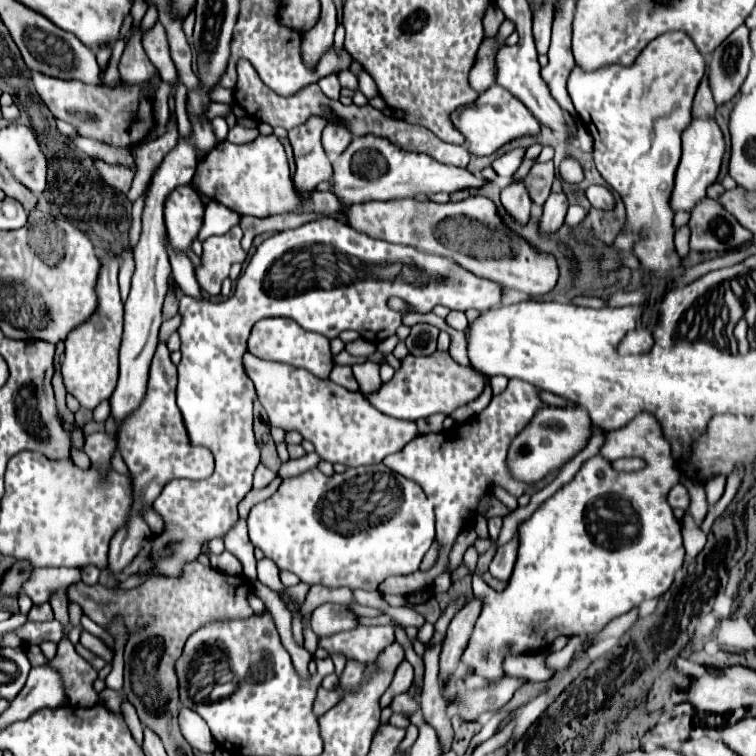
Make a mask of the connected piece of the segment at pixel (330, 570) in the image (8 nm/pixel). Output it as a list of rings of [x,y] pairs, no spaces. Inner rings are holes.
[[[371,464],[347,468],[345,474],[335,474],[331,478],[319,470],[309,470],[307,474],[283,480],[271,498],[251,508],[247,528],[253,546],[261,548],[279,570],[297,574],[301,582],[373,592],[379,590],[379,584],[389,576],[413,574],[419,570],[425,552],[435,540],[435,514],[419,484],[391,472],[385,464]]]

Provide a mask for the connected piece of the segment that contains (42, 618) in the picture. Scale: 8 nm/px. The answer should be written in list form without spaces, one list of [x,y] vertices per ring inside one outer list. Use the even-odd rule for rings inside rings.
[[[41,604],[41,606],[33,606],[29,610],[29,620],[33,622],[49,622],[53,620],[53,610],[51,610],[51,604]]]

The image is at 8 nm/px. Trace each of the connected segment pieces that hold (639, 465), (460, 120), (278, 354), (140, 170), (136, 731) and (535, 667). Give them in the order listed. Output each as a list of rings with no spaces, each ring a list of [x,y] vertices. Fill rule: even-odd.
[[[621,458],[611,464],[617,472],[639,472],[646,466],[641,458]]]
[[[497,84],[493,86],[493,90],[479,94],[479,98],[473,102],[473,106],[465,106],[459,112],[455,110],[451,114],[451,120],[467,138],[467,150],[473,156],[491,156],[493,152],[497,152],[501,146],[509,144],[515,138],[541,134],[541,124],[529,112],[529,108],[523,106],[523,102],[519,98],[515,98],[513,94],[509,94],[507,90],[501,90]]]
[[[263,318],[259,320],[249,336],[249,352],[263,360],[273,362],[287,362],[297,368],[309,370],[317,378],[329,378],[329,372],[333,368],[331,364],[331,352],[329,352],[329,338],[303,330],[297,322],[289,318]]]
[[[171,122],[169,132],[165,136],[161,136],[159,140],[153,140],[153,142],[141,142],[139,146],[133,148],[133,158],[137,162],[137,174],[133,178],[129,192],[127,192],[131,202],[141,196],[141,192],[145,190],[145,186],[151,178],[153,168],[165,158],[165,154],[169,154],[169,150],[173,150],[177,140],[179,140],[177,126],[175,126],[175,122]]]
[[[127,700],[123,702],[123,710],[125,710],[125,716],[127,716],[125,720],[127,720],[127,726],[129,726],[133,738],[139,742],[139,746],[143,746],[143,726],[141,726],[141,722],[139,722],[133,706]]]
[[[537,653],[521,658],[507,658],[503,668],[509,677],[526,677],[532,682],[549,680],[555,672],[546,665],[546,656]]]

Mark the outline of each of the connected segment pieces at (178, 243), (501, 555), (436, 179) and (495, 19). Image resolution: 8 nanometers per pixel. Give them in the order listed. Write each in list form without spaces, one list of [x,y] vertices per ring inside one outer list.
[[[189,184],[169,194],[165,200],[165,226],[173,248],[185,250],[193,242],[203,224],[203,210],[197,192]]]
[[[513,538],[511,542],[507,542],[505,546],[497,548],[497,554],[489,566],[489,574],[493,578],[497,578],[499,582],[507,582],[511,572],[513,572],[513,564],[515,564],[515,556],[517,556],[517,540]]]
[[[371,134],[365,138],[353,138],[349,148],[333,160],[333,170],[335,174],[331,178],[331,192],[337,196],[343,208],[371,200],[397,200],[397,198],[411,198],[433,192],[451,194],[455,190],[479,188],[485,184],[483,178],[473,176],[465,168],[439,164],[427,154],[405,152],[395,144],[391,144],[389,140]]]
[[[493,2],[491,6],[487,6],[485,10],[485,18],[483,18],[483,26],[485,26],[485,38],[493,38],[501,26],[501,22],[505,20],[503,12],[497,8],[497,4]]]

